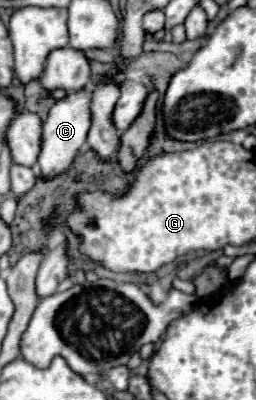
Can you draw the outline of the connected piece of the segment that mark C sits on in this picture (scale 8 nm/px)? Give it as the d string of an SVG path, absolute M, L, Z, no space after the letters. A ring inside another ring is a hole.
M88 89L70 91L70 93L66 93L62 99L58 99L58 101L50 107L48 119L44 121L42 151L40 151L40 157L38 157L38 163L40 163L40 169L42 169L40 175L58 175L60 171L68 169L68 163L72 163L72 159L76 157L76 151L80 151L80 147L86 143L86 135L88 135L90 123L92 123L92 119L90 119L90 91L88 91Z

